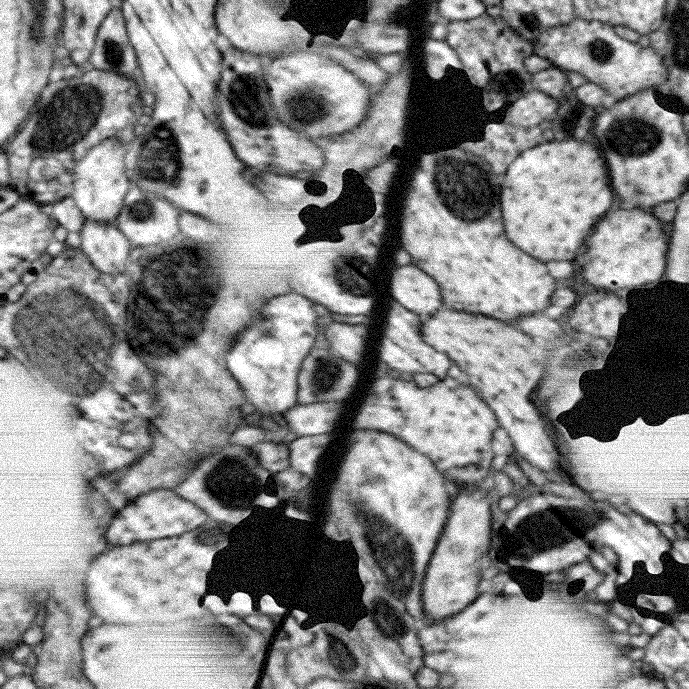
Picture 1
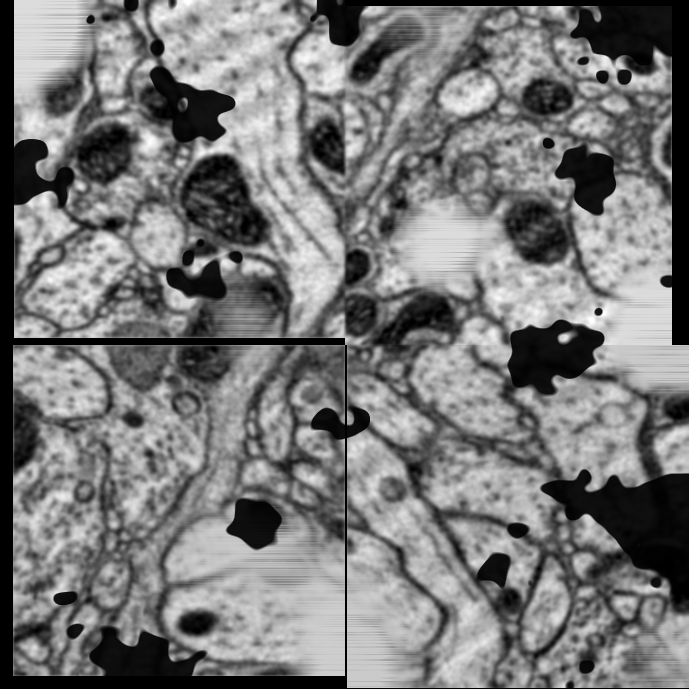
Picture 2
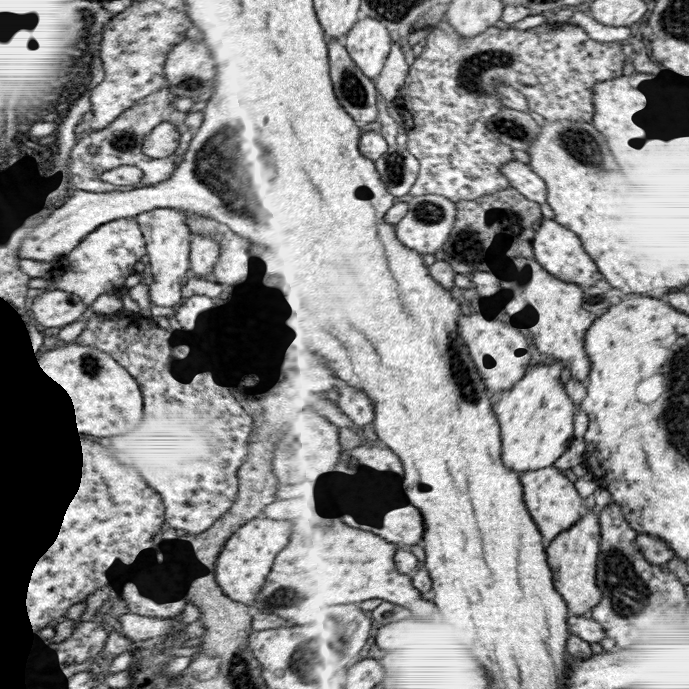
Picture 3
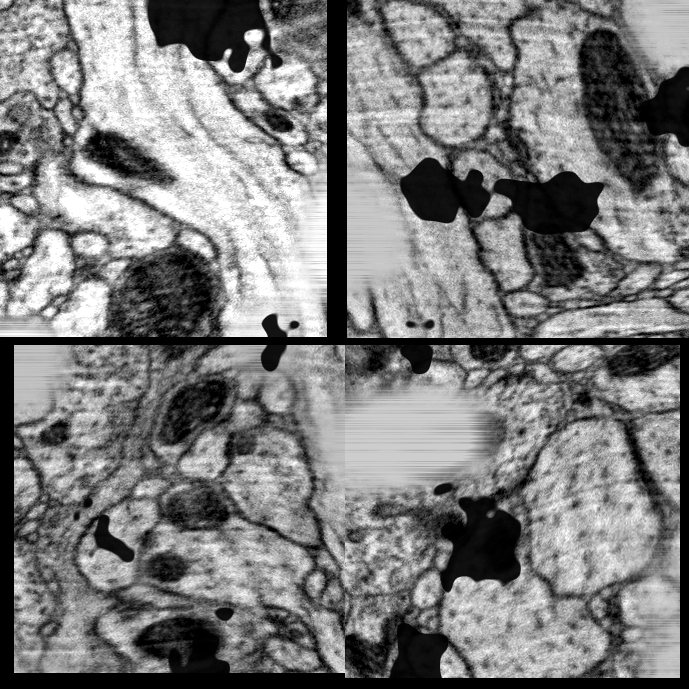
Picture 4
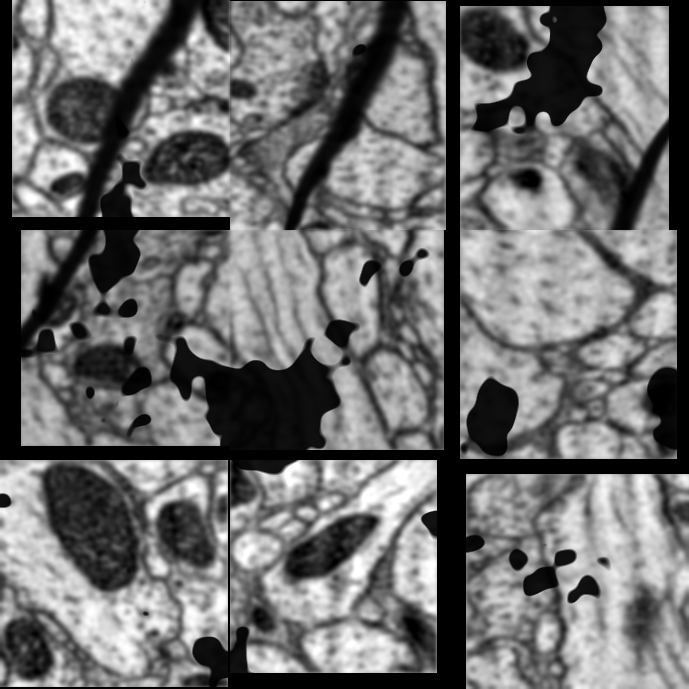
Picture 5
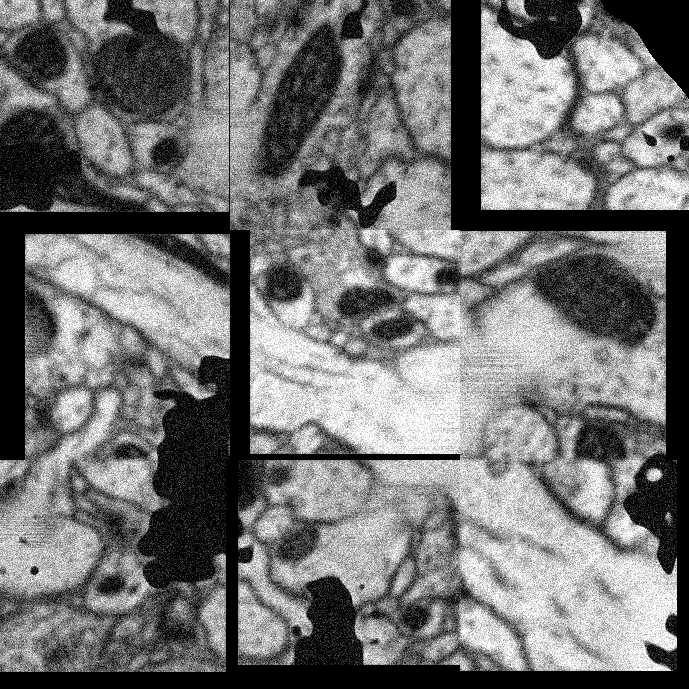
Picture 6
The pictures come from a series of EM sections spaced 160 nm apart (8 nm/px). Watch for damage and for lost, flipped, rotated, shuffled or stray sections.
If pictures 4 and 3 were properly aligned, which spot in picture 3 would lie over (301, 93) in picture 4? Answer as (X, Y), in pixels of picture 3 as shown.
(382, 70)

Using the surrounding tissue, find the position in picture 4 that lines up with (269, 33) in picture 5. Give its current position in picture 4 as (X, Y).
(88, 386)

